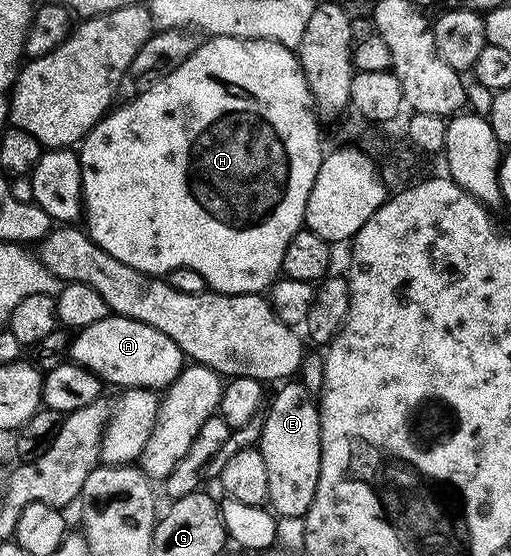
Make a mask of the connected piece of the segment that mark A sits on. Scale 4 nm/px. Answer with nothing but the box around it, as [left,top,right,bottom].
[71,313,186,389]

